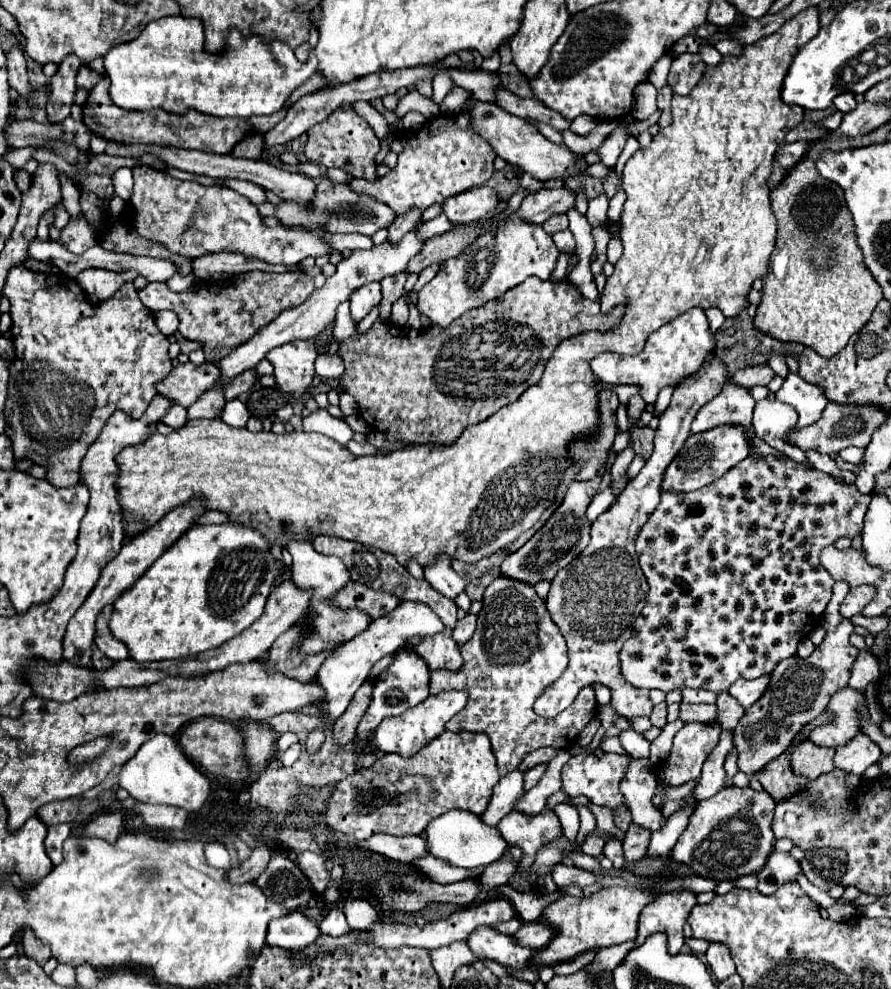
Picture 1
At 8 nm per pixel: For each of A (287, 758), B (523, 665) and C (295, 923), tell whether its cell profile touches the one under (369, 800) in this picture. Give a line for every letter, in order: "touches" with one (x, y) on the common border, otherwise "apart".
A: apart
B: touches (489, 742)
C: apart

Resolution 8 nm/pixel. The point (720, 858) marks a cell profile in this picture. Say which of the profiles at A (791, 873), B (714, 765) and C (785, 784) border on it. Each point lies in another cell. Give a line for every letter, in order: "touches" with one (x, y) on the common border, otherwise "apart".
A: touches (766, 861)
B: touches (711, 795)
C: touches (770, 796)

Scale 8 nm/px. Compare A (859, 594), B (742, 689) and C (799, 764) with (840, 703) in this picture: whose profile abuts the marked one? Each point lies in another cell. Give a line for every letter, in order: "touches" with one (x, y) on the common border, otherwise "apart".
A: apart
B: apart
C: touches (820, 745)

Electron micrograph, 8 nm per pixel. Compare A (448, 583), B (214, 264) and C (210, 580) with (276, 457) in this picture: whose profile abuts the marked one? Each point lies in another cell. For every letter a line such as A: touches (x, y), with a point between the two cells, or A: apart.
A: touches (436, 558)
B: apart
C: touches (252, 529)

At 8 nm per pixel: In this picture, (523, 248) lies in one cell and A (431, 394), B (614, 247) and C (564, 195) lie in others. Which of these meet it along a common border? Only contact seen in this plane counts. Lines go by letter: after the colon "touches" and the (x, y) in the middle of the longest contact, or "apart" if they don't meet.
A: touches (490, 300)
B: apart
C: touches (528, 221)

